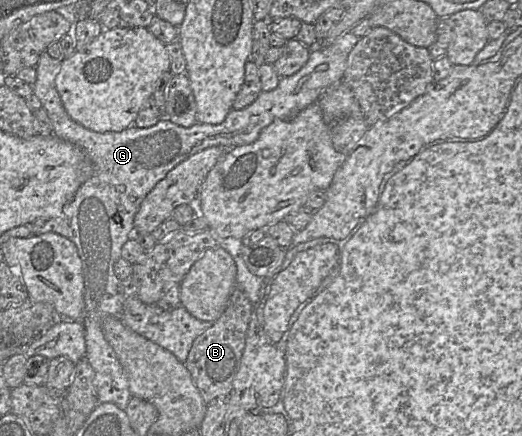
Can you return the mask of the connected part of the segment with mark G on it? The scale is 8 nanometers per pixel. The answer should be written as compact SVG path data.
M348 32L328 46L318 44L312 48L308 61L298 72L281 77L275 89L262 90L249 106L241 110L232 109L221 124L196 122L191 127L183 127L163 117L149 128L130 126L121 132L106 133L89 130L67 114L55 83L62 61L52 58L46 50L40 55L33 93L41 100L52 121L53 134L84 151L93 165L93 174L64 206L62 213L47 220L34 234L54 232L68 238L77 247L84 277L82 324L85 329L85 358L95 372L93 384L99 403L110 402L125 410L132 397L126 372L105 338L102 322L108 315L121 317L126 296L120 292L121 280L115 274L114 264L121 258L123 245L134 236L134 218L143 199L173 168L191 156L213 146L232 149L251 144L275 119L292 118L315 103L326 89L343 82L349 53L359 39Z

